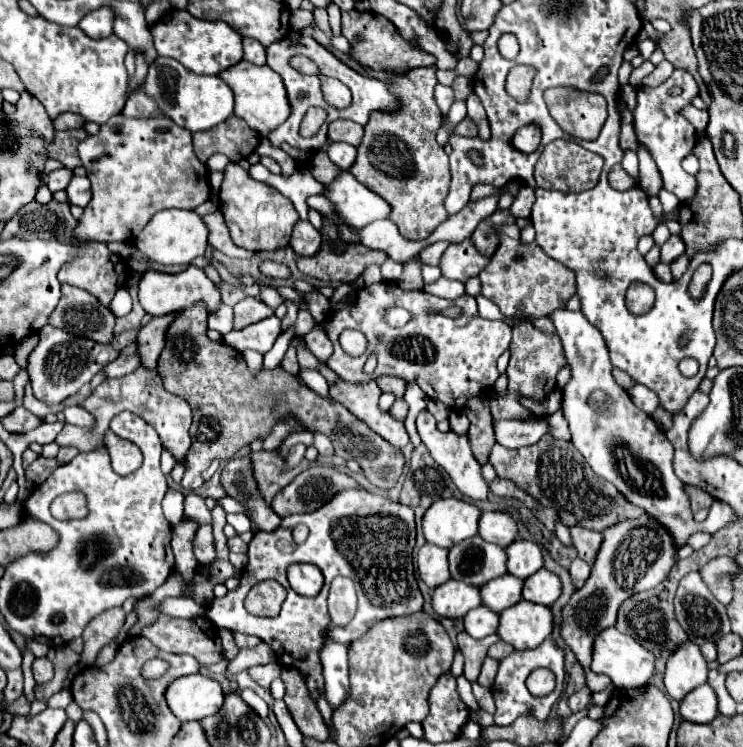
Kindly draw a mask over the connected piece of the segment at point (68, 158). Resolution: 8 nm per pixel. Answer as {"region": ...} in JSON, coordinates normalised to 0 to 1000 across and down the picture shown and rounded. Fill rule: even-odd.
{"region":[[[89,174],[75,177],[73,190],[65,195],[65,209],[73,214],[81,214],[89,225],[100,228],[108,222],[108,212],[102,206],[102,195],[118,182],[116,174]]]}

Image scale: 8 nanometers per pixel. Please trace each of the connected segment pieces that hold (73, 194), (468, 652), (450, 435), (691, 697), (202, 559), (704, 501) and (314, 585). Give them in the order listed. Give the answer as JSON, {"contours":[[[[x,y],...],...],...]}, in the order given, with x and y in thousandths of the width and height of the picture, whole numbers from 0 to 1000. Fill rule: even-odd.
{"contours":[[[[100,236],[94,249],[89,252],[92,257],[92,265],[94,265],[94,273],[102,273],[102,276],[116,276],[124,265],[124,257],[121,257],[121,241],[118,238],[108,238],[108,236]]],[[[619,846],[616,849],[616,867],[624,873],[624,881],[627,881],[627,889],[624,889],[624,902],[633,913],[641,913],[643,902],[646,902],[646,894],[649,894],[649,886],[654,881],[654,873],[662,862],[668,862],[673,854],[670,849],[662,849],[657,854],[649,854],[649,857],[638,857],[630,846]]],[[[568,549],[560,560],[560,573],[563,573],[563,581],[568,586],[568,592],[573,594],[579,610],[606,635],[608,645],[614,648],[614,653],[635,667],[635,669],[654,669],[657,664],[657,648],[651,645],[649,640],[649,632],[646,632],[646,621],[643,616],[635,610],[635,602],[633,602],[633,594],[630,594],[630,584],[627,581],[614,581],[614,578],[592,578],[587,573],[587,562],[584,557],[576,552],[576,549]]],[[[948,916],[931,924],[918,940],[915,940],[915,956],[921,964],[950,969],[958,967],[961,959],[966,956],[966,940],[961,924]]],[[[272,701],[264,712],[261,723],[261,742],[272,758],[285,755],[291,750],[291,734],[288,734],[288,718],[285,718],[285,704]]],[[[926,651],[923,653],[926,661],[929,661],[929,675],[931,675],[931,683],[945,683],[945,680],[956,680],[956,675],[961,672],[961,667],[956,661],[948,661],[948,656],[937,653],[937,651]]],[[[393,755],[388,760],[388,779],[396,793],[406,798],[425,798],[433,790],[436,771],[423,755]]]]}

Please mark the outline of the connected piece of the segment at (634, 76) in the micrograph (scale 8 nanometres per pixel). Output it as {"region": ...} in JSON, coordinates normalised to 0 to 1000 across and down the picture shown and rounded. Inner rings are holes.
{"region":[[[873,80],[867,82],[864,87],[852,92],[847,104],[847,112],[855,118],[863,116],[865,104],[878,98],[880,92],[882,87],[878,83]]]}

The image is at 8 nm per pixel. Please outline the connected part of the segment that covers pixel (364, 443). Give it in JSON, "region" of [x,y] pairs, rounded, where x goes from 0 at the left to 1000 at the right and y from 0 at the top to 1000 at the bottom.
{"region":[[[272,407],[240,418],[223,442],[223,463],[213,479],[213,498],[221,519],[248,533],[261,552],[256,573],[258,597],[250,608],[250,635],[242,645],[245,653],[269,653],[275,648],[272,632],[285,616],[310,616],[342,589],[355,589],[369,568],[382,560],[398,560],[409,576],[433,578],[447,586],[450,605],[463,616],[479,616],[506,653],[528,653],[536,645],[544,629],[541,602],[517,592],[517,586],[476,560],[458,538],[431,533],[431,527],[406,517],[401,506],[388,501],[380,490],[366,495],[353,493],[347,503],[339,501],[328,477],[304,458],[283,458],[277,439],[280,418]]]}

